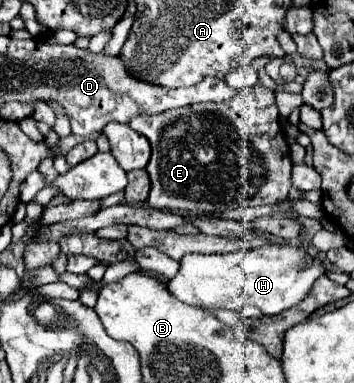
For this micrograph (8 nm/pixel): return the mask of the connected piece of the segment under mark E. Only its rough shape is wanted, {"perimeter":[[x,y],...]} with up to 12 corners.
{"perimeter":[[274,92],[128,122],[152,146],[152,208],[288,198]]}

